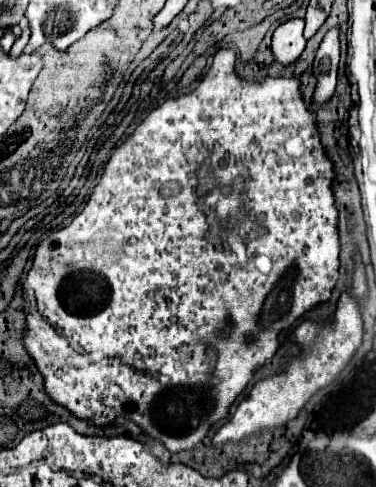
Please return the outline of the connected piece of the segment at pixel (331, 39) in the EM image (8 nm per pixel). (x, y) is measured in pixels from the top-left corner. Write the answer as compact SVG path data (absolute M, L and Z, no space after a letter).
M333 28L325 34L317 56L315 56L315 76L317 76L317 86L313 94L313 102L319 106L325 106L337 84L337 66L339 66L339 30Z

